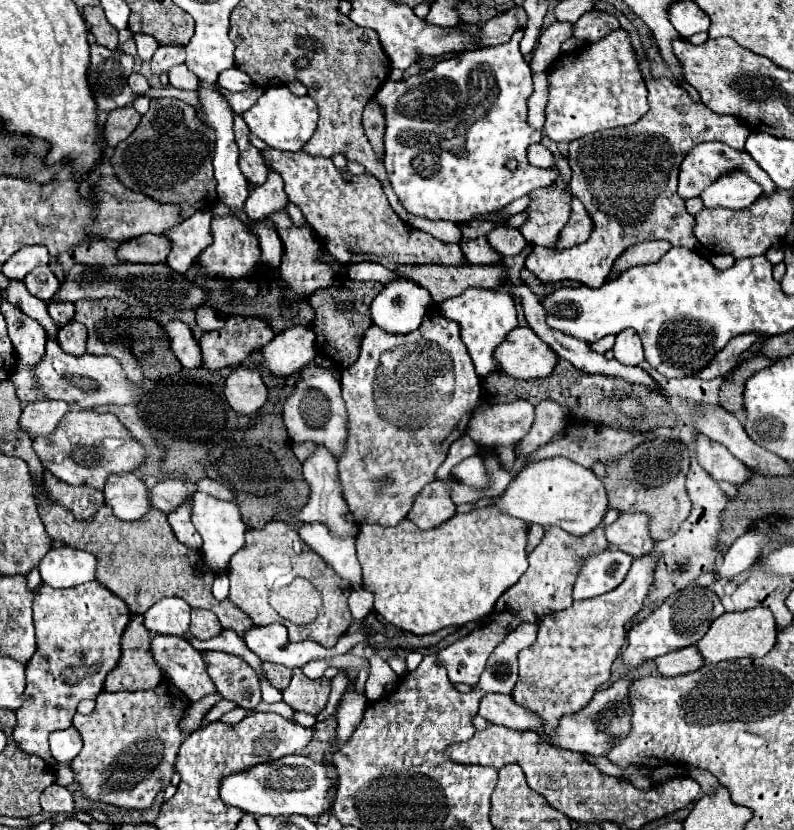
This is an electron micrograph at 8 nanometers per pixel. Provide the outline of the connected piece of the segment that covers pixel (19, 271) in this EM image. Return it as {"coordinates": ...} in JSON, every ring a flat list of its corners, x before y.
{"coordinates":[[27,246,15,252,5,264,3,274,9,280,23,280,33,268,49,264,49,252,43,246]]}

